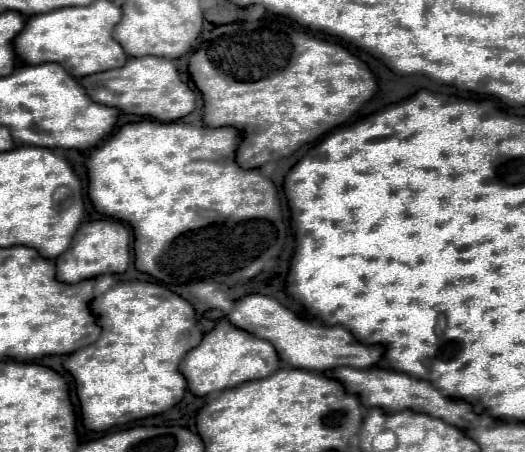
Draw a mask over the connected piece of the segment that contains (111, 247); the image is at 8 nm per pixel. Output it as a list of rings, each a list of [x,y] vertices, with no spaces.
[[[92,220],[84,222],[72,238],[70,248],[56,258],[56,280],[64,284],[76,284],[102,274],[122,274],[130,260],[130,230],[116,220]]]

